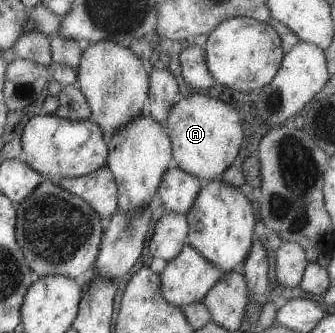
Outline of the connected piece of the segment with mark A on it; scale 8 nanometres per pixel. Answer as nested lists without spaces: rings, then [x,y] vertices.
[[[191,93],[169,109],[164,130],[169,137],[174,163],[181,171],[197,177],[201,185],[220,179],[223,171],[232,165],[243,141],[244,125],[231,103],[207,95]]]

